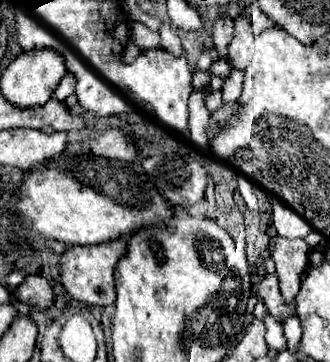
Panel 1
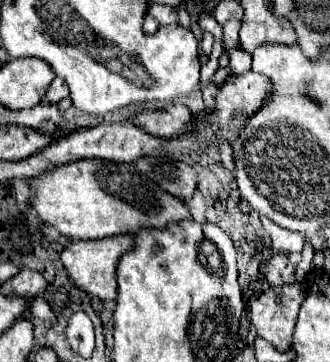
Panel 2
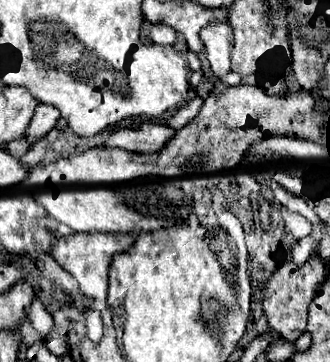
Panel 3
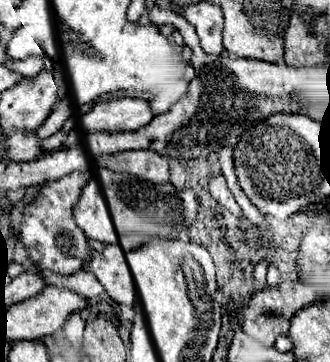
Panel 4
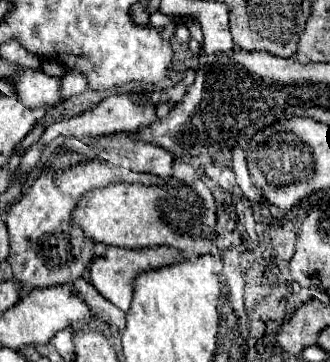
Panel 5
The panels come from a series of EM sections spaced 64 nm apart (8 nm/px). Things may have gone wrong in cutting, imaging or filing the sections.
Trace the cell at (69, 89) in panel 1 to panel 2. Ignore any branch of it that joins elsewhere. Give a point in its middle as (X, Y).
(58, 91)

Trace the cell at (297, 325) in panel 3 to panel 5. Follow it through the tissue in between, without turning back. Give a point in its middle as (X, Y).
(307, 323)

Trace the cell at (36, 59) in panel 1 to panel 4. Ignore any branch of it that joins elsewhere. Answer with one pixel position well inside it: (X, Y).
(26, 108)

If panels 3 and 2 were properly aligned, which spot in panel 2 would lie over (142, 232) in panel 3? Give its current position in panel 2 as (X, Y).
(152, 235)

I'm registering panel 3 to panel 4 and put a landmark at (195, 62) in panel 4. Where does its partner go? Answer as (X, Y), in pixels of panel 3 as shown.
(203, 85)

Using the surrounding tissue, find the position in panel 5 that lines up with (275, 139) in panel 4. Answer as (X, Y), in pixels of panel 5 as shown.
(280, 136)

